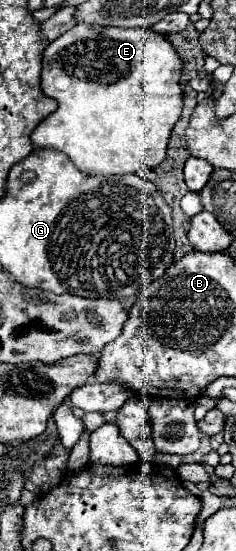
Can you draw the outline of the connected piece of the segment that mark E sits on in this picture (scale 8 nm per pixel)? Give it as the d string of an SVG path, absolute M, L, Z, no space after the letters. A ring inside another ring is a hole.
M77 24L69 32L65 32L61 38L53 40L45 52L43 52L43 72L41 72L41 88L47 96L55 98L59 102L59 108L49 114L33 132L31 140L37 148L55 148L65 152L77 168L81 168L85 174L103 174L103 176L115 176L115 174L129 174L139 172L143 168L157 168L165 160L167 142L171 136L173 126L177 124L181 112L183 112L183 88L179 84L183 70L183 60L179 52L173 48L173 44L167 40L167 36L153 32L151 28L103 28L103 26L91 26L91 24Z

